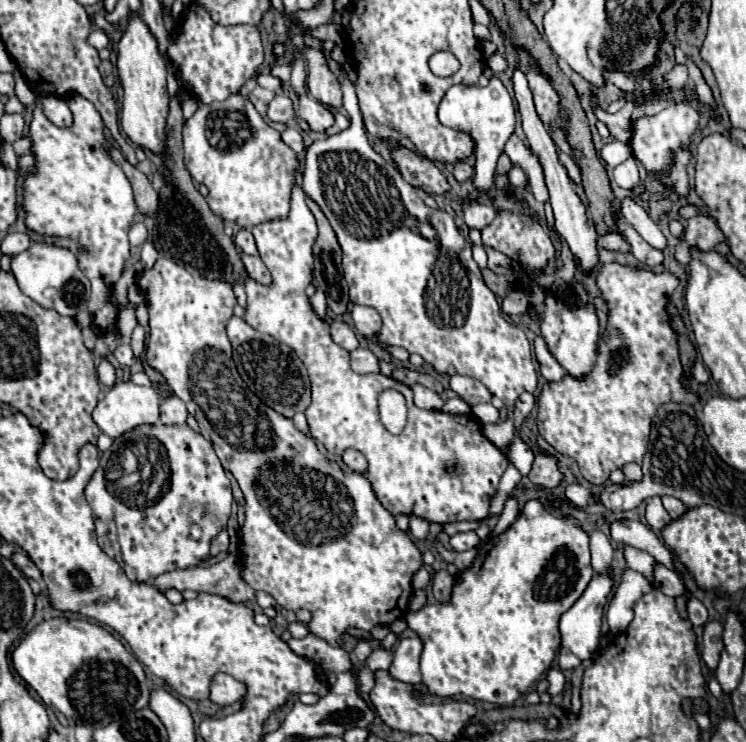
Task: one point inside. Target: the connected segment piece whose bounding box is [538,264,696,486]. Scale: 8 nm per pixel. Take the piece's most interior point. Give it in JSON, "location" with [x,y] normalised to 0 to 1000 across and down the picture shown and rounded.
{"location":[808,569]}

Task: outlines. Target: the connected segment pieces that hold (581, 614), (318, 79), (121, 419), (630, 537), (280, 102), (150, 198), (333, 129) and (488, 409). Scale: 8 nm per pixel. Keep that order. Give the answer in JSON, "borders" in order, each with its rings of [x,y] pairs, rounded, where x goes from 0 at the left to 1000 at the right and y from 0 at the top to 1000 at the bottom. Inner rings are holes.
{"borders":[[[[796,776],[788,787],[788,792],[783,795],[783,801],[764,817],[764,822],[759,822],[751,830],[751,879],[748,879],[748,898],[751,903],[769,903],[772,898],[777,898],[783,889],[788,887],[799,887],[802,876],[804,876],[804,844],[807,844],[807,825],[810,817],[815,811],[815,801],[820,795],[820,779],[818,776]]],[[[408,62],[405,75],[413,81],[413,89],[416,89],[413,105],[410,105],[416,129],[426,132],[440,146],[456,148],[458,146],[458,121],[456,121],[450,100],[442,97],[442,92],[440,92],[434,73],[429,67]]],[[[177,512],[172,515],[155,515],[145,528],[142,534],[131,542],[131,547],[126,550],[126,569],[131,571],[131,577],[145,585],[147,590],[158,590],[161,585],[198,569],[198,571],[206,571],[212,569],[212,547],[214,547],[214,534],[212,528],[201,520],[185,520],[180,518]]],[[[826,701],[818,706],[818,725],[850,739],[858,739],[863,744],[869,744],[871,749],[877,749],[885,760],[903,765],[903,752],[901,744],[890,736],[890,730],[885,730],[885,725],[861,704],[853,701]]],[[[370,127],[367,135],[359,140],[359,159],[367,164],[386,167],[394,162],[394,140],[383,127]]],[[[150,199],[150,213],[153,218],[166,229],[169,240],[174,243],[177,253],[180,253],[180,264],[182,264],[182,275],[185,275],[185,283],[196,291],[206,291],[209,283],[212,283],[212,261],[206,259],[204,248],[198,245],[198,240],[185,229],[180,226],[158,199]]],[[[448,151],[448,159],[450,159],[450,164],[437,175],[437,181],[440,181],[440,183],[453,181],[453,178],[458,178],[458,175],[464,175],[464,173],[469,170],[469,162],[466,162],[464,156],[458,156],[456,151]]],[[[641,544],[633,550],[633,555],[646,571],[660,571],[660,569],[670,566],[670,555],[660,544]]]]}

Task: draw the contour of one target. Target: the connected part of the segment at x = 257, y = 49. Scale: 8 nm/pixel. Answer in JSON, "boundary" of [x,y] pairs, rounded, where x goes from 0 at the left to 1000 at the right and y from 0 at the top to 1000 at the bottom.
{"boundary":[[[265,5],[252,8],[225,73],[239,86],[247,116],[265,129],[271,140],[303,135],[308,127],[316,127],[330,108],[346,97],[354,81],[349,46],[340,35],[295,35],[284,30],[279,16]]]}

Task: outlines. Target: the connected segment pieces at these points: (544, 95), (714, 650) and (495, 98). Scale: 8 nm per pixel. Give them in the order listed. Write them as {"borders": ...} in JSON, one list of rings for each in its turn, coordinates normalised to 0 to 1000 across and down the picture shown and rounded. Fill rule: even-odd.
{"borders":[[[[718,86],[708,89],[705,105],[708,105],[710,121],[716,127],[716,140],[718,140],[718,148],[724,154],[724,159],[732,167],[737,167],[737,162],[745,162],[751,156],[751,129],[740,121],[740,113],[735,111],[735,102],[724,100]]],[[[946,838],[944,844],[944,854],[941,854],[941,887],[946,892],[946,898],[952,903],[957,903],[962,898],[965,889],[965,879],[968,879],[968,841],[965,838]]],[[[665,102],[657,105],[651,119],[646,119],[646,116],[606,116],[590,137],[587,159],[595,170],[603,170],[609,175],[622,175],[625,181],[633,181],[633,186],[638,186],[635,251],[646,261],[654,261],[654,256],[662,245],[665,218],[673,208],[673,199],[676,199],[681,183],[689,178],[689,137],[686,137],[686,129],[681,127],[678,116]]]]}

